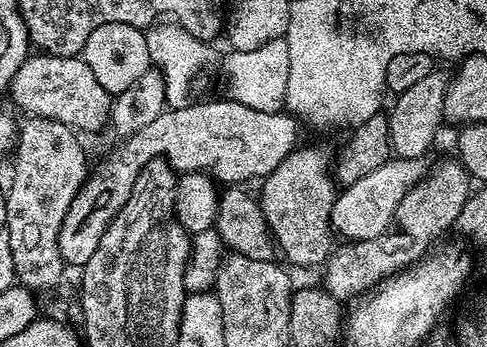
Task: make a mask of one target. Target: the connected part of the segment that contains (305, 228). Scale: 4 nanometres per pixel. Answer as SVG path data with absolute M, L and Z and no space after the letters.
M302 145L300 148L291 151L283 160L283 164L279 164L279 168L272 170L260 183L259 203L280 257L282 254L286 258L284 261L290 267L320 267L329 257L331 247L335 242L335 235L330 222L332 206L337 200L339 187L331 177L331 154L328 154L325 150L320 150L317 146L304 146Z

